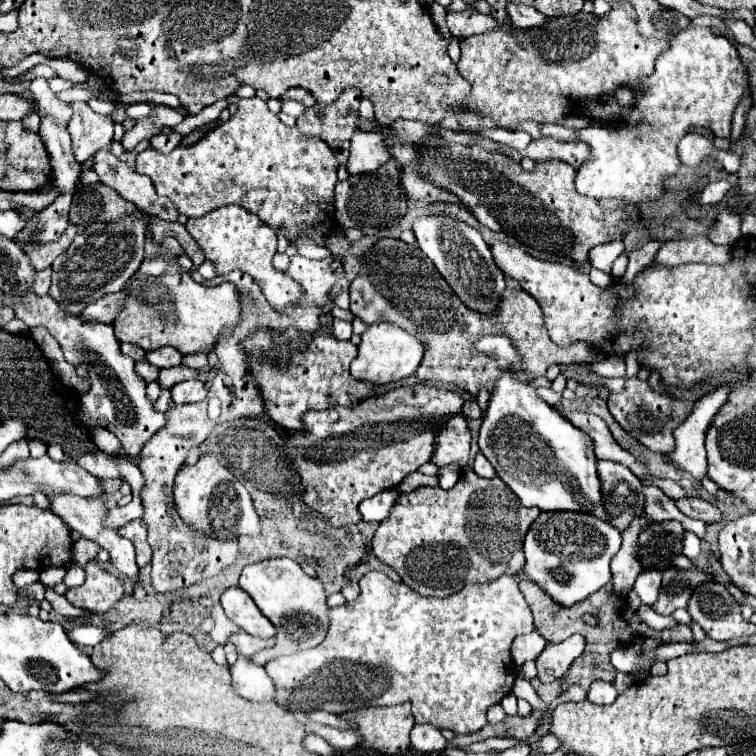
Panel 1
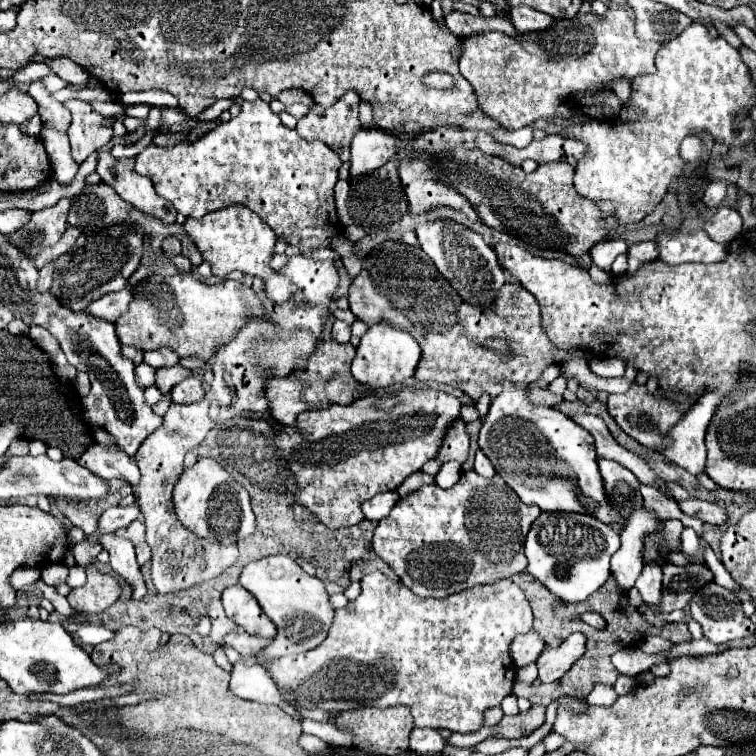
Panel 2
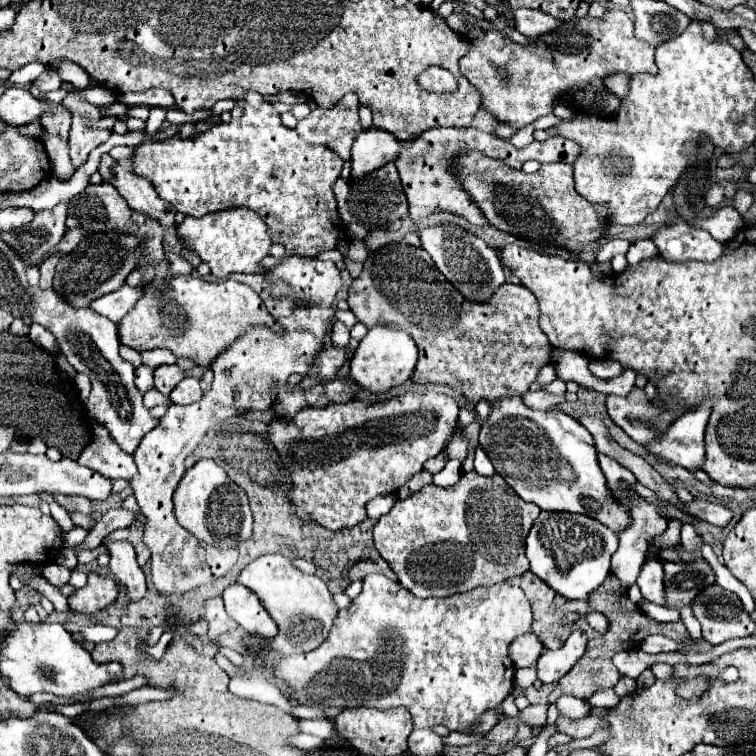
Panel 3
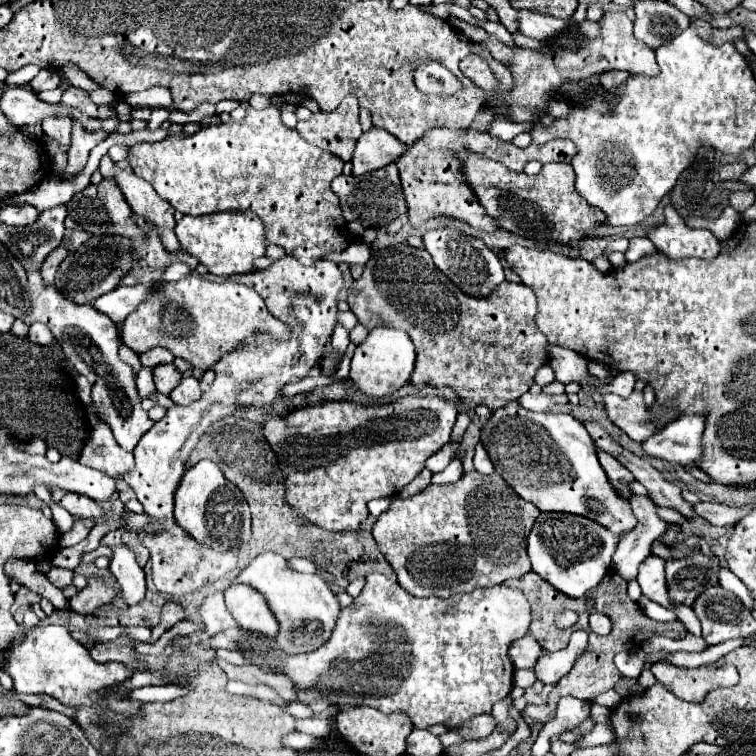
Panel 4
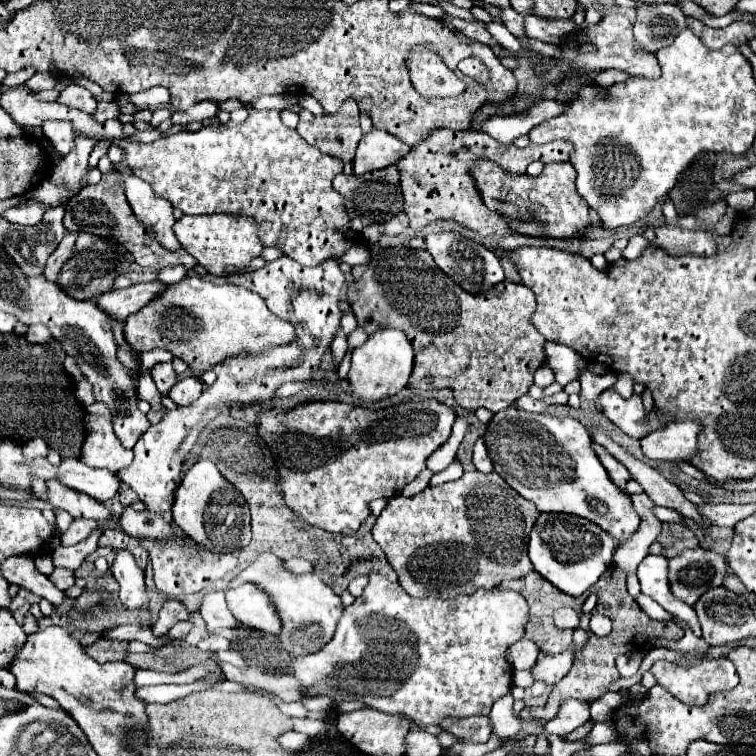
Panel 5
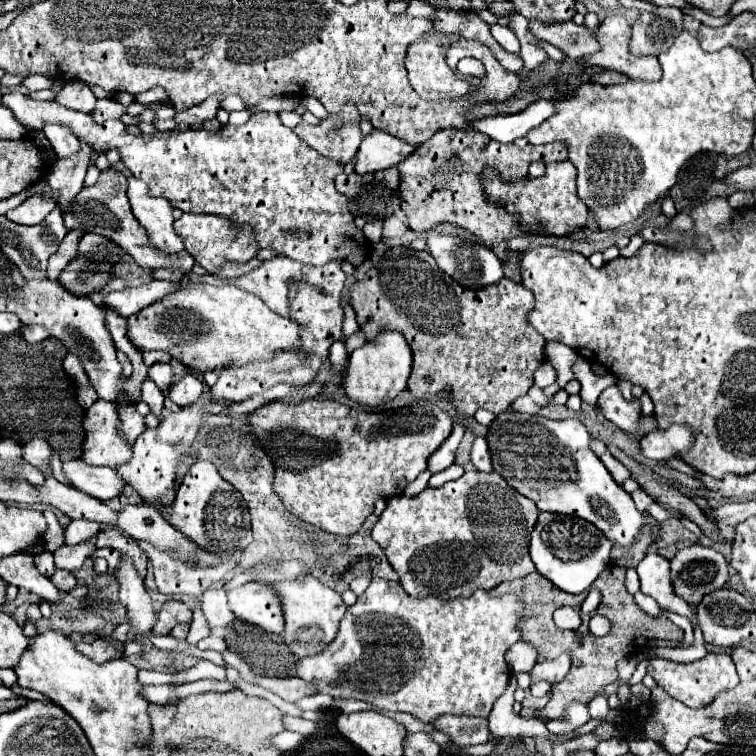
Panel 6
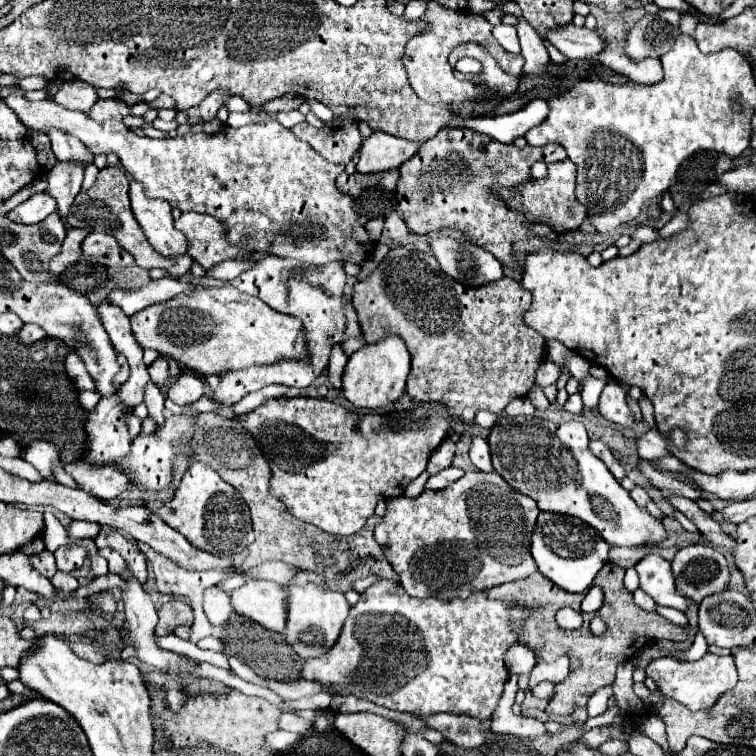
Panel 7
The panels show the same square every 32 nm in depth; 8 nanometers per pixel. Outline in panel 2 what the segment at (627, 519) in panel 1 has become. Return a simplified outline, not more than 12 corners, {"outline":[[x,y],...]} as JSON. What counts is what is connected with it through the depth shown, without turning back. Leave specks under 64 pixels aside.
{"outline":[[598,458],[606,498],[622,516],[642,506],[640,482],[628,468]]}

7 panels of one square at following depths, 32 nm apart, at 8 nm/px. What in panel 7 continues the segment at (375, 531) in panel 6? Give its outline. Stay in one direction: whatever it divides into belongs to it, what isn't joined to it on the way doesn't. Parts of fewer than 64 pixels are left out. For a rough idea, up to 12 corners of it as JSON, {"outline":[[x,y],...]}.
{"outline":[[496,472],[388,500],[374,540],[410,596],[536,572],[536,502]]}

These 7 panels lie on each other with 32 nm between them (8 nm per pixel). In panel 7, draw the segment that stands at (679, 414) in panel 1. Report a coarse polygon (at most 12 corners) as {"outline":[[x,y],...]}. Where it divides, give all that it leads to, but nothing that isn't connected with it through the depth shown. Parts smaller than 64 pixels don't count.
{"outline":[[610,382],[600,396],[600,414],[634,428],[636,420],[618,382]]}

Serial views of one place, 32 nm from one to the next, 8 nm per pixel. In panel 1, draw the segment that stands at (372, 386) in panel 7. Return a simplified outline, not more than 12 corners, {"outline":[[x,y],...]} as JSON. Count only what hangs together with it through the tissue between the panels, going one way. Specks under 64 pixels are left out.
{"outline":[[392,322],[366,328],[350,374],[372,384],[412,376],[424,344]]}

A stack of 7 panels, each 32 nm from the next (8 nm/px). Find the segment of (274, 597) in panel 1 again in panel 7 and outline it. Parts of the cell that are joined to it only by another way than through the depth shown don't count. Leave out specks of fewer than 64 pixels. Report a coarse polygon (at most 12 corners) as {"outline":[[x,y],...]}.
{"outline":[[286,584],[286,642],[322,656],[348,616],[344,594]]}

